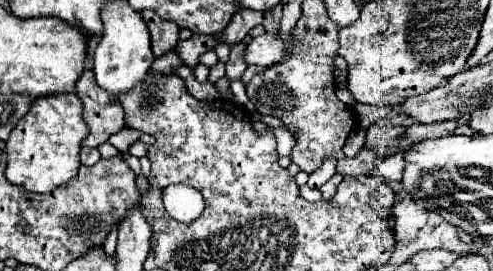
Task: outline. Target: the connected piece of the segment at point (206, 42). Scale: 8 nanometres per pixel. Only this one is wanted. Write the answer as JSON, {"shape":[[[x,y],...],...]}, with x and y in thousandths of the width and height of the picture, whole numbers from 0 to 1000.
{"shape":[[[391,129],[379,151],[363,151],[355,188],[371,218],[371,232],[379,232],[379,247],[391,255],[404,232],[404,203],[440,166],[436,151],[440,151],[436,129]]]}

